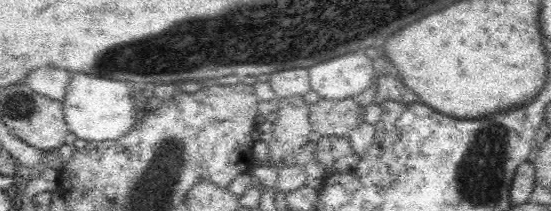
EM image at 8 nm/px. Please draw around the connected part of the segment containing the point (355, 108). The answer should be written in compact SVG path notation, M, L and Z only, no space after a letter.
M354 98L336 100L319 99L310 105L312 131L324 136L346 137L366 120L365 108Z

